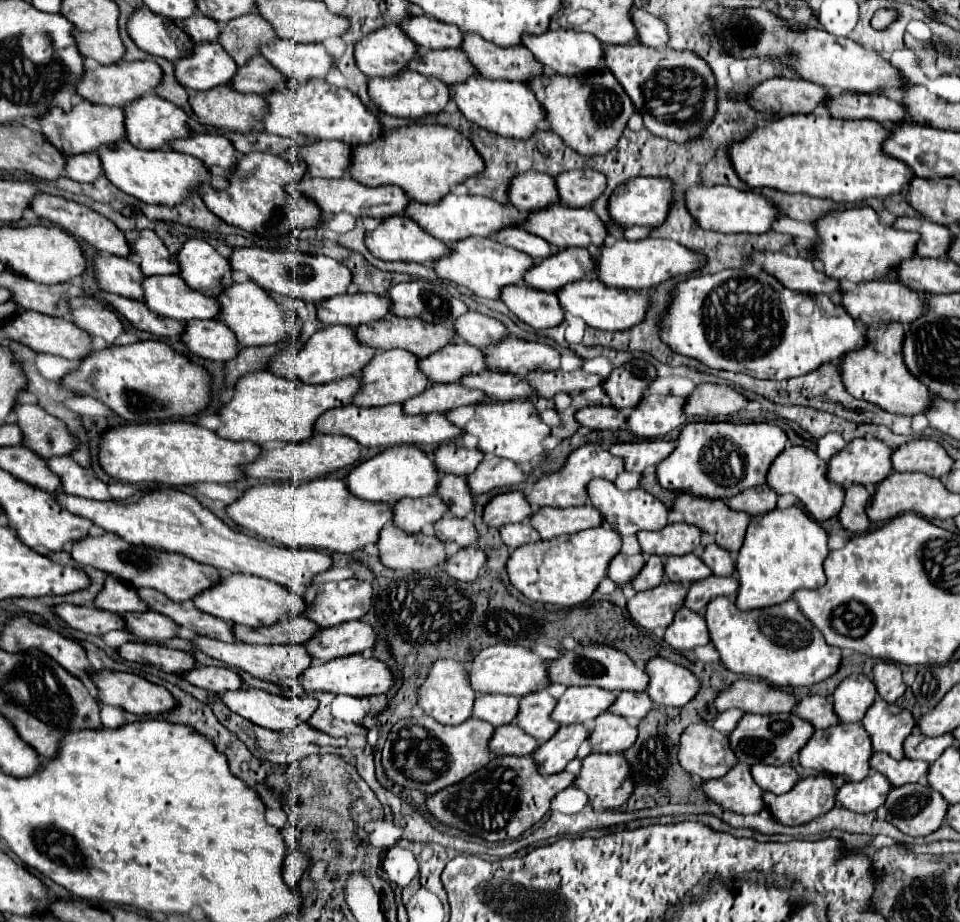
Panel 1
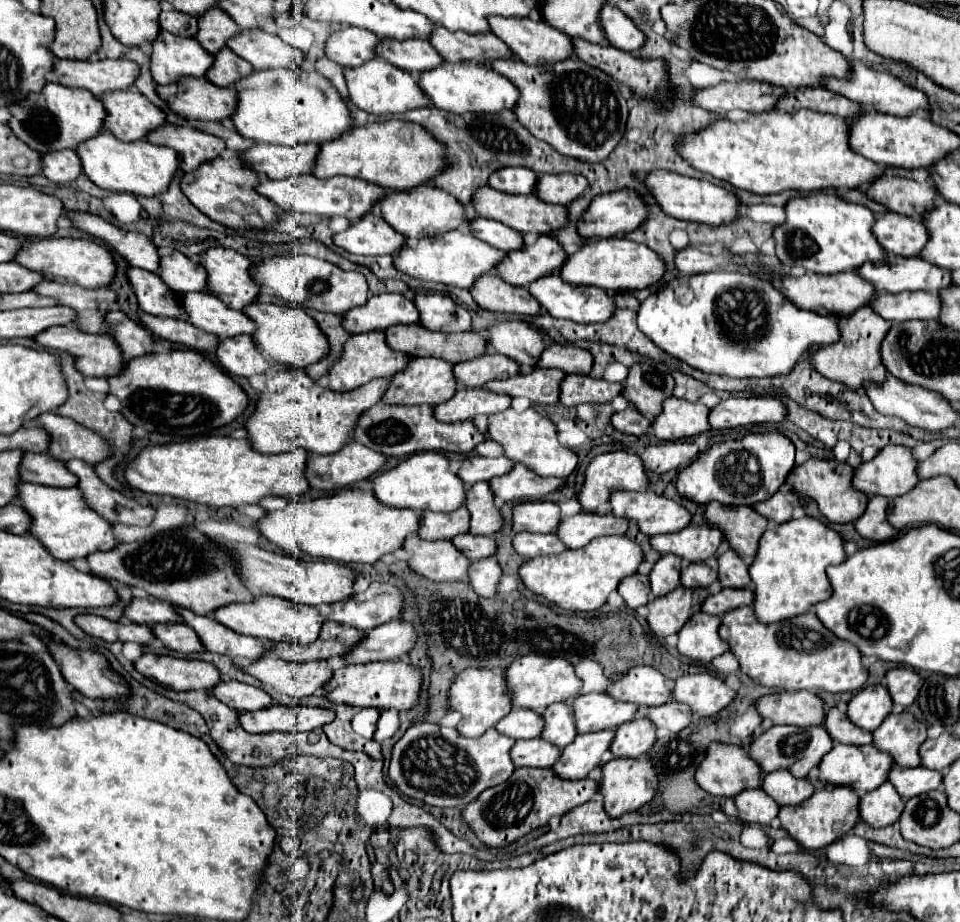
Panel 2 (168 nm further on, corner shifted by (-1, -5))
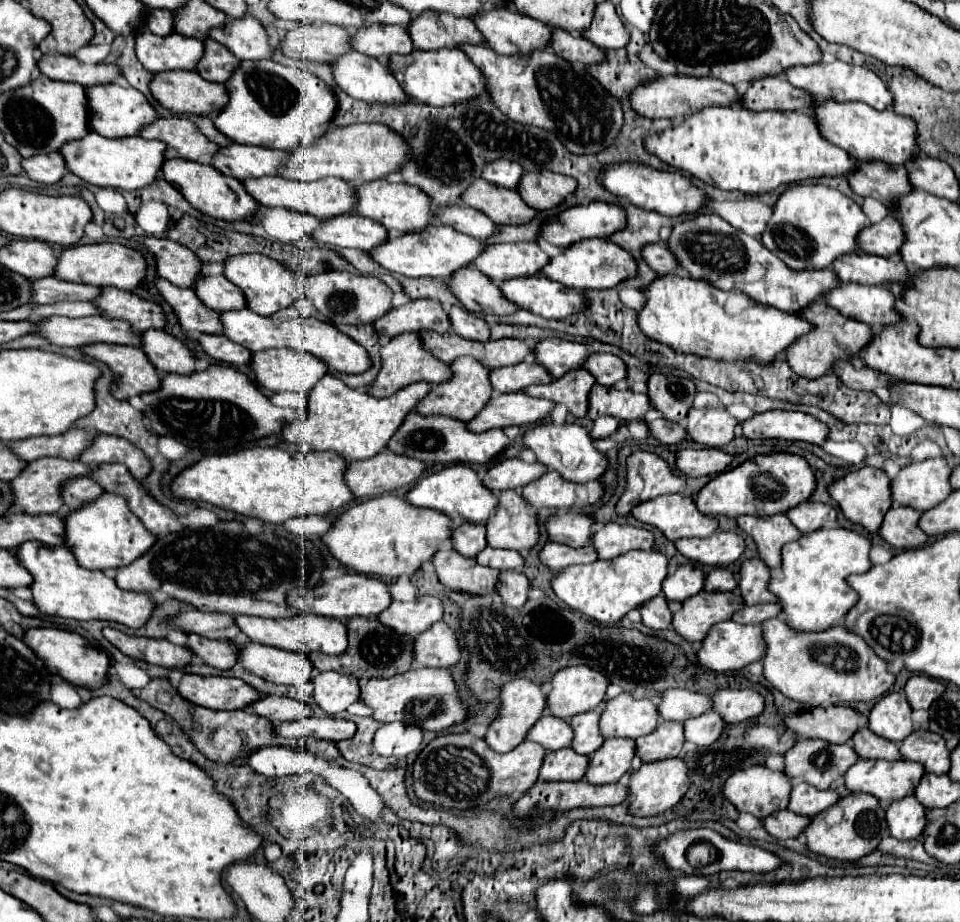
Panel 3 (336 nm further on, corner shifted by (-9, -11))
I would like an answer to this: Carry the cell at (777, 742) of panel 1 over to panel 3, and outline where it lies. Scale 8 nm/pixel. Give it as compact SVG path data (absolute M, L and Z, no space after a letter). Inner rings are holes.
M809 739L809 741L797 741L797 745L785 753L785 773L793 777L803 777L809 785L817 789L829 789L831 783L847 773L847 769L859 761L859 755L855 755L855 749L851 745L833 745L823 739Z

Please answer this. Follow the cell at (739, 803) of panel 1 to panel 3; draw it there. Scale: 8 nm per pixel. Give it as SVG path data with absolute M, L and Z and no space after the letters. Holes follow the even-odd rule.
M777 811L773 815L769 815L767 819L763 819L765 829L775 837L775 839L795 839L799 837L807 825L811 823L809 817L803 815L795 815L791 811Z

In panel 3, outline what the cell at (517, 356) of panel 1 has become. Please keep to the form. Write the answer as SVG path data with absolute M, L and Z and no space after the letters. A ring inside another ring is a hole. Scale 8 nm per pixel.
M593 353L591 359L585 361L585 369L591 371L601 385L615 385L627 377L627 365L623 359L607 353Z

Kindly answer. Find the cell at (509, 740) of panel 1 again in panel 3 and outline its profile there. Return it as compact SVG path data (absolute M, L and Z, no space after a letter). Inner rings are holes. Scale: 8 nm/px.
M573 749L549 751L541 767L541 779L543 781L581 781L585 777L587 763L589 763L589 757L579 755Z

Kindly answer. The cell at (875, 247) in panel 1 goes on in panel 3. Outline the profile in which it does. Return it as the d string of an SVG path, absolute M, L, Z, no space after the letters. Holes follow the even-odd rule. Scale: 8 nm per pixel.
M809 183L789 185L779 195L777 203L773 205L773 215L767 221L767 227L761 235L761 243L791 269L797 269L797 271L801 271L801 269L831 269L833 261L837 257L841 257L843 253L857 253L855 237L867 225L869 225L869 219L861 211L861 207L853 199L843 195L841 191L831 189L827 185L809 185Z

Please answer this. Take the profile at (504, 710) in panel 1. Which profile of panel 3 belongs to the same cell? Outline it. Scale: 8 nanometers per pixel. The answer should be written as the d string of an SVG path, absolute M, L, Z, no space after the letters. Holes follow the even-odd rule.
M545 715L527 733L527 739L543 745L547 751L557 751L557 749L571 747L573 731L571 731L571 725L565 719L559 719L559 717L553 717L553 715Z

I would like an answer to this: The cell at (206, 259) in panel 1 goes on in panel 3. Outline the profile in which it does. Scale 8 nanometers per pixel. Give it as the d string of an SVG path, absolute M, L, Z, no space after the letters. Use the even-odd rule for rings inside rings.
M237 255L237 257L229 257L225 261L225 277L237 285L239 289L243 289L245 297L247 297L247 307L259 315L273 315L285 307L295 305L295 301L299 301L301 289L303 289L303 273L295 273L287 267L283 267L281 263L277 263L271 257L263 257L263 255Z

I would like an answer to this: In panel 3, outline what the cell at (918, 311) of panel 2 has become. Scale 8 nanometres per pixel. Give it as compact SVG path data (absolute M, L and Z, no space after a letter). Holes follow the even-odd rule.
M841 281L831 295L825 295L825 301L843 317L869 323L875 331L901 319L895 311L893 293L887 291L887 287L863 287L859 283Z

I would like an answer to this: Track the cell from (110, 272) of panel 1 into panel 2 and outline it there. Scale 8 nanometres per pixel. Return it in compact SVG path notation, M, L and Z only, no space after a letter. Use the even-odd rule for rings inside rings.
M129 267L127 277L129 277L133 293L139 301L141 311L159 315L159 317L183 319L183 309L181 309L177 295L171 289L167 289L167 285L163 285L163 281L159 281L159 275L145 271L145 269Z

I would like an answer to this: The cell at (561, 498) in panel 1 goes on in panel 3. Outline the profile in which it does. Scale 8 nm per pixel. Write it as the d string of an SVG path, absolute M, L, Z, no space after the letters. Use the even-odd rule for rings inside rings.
M633 453L627 461L627 473L629 485L617 503L619 515L629 515L635 505L655 499L659 495L685 491L685 475L673 471L673 467L657 453Z

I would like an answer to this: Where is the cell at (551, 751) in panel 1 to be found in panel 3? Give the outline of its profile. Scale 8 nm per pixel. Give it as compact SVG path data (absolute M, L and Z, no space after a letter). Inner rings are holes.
M607 739L599 751L591 755L585 781L593 785L605 785L619 781L631 771L631 761L635 757L633 739Z

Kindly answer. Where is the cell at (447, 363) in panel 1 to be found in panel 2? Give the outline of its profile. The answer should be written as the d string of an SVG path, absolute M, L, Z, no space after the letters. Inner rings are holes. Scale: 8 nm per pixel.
M485 353L483 357L455 363L455 379L465 387L483 387L493 379L509 379L519 373L519 365L499 353Z

